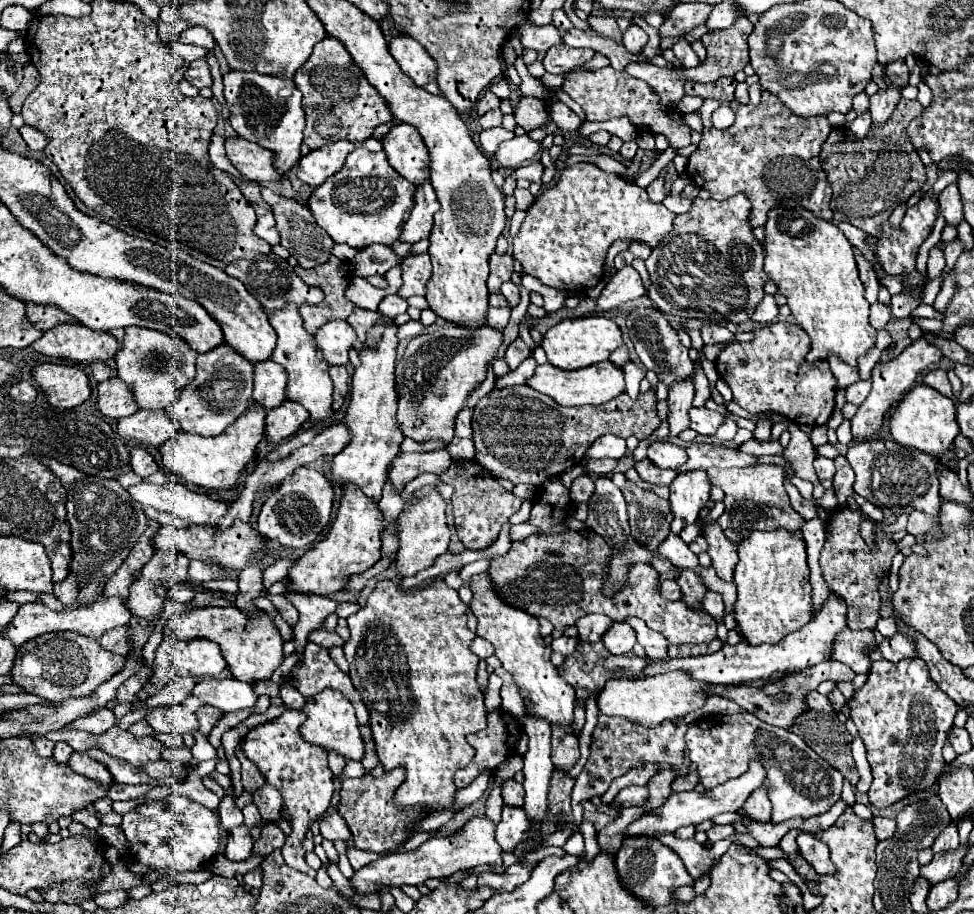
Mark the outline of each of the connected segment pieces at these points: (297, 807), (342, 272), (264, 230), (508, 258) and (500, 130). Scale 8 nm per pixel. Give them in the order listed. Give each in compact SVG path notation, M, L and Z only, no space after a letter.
M290 709L284 715L280 715L278 719L254 727L242 741L242 749L244 749L246 757L258 765L258 769L264 773L266 781L282 793L284 809L288 809L288 813L292 815L292 821L290 821L292 835L288 835L286 845L282 847L286 865L290 865L292 869L298 869L310 877L316 877L316 871L312 867L308 867L304 861L306 851L302 847L302 839L308 831L308 823L316 815L320 815L322 811L328 809L332 793L334 793L334 783L332 783L332 771L328 769L326 749L302 741L302 735L298 729L304 719L306 719L306 715L302 711Z
M330 257L328 263L318 265L314 269L296 267L298 277L314 287L324 291L324 301L320 305L302 305L300 315L304 319L304 329L308 333L316 333L322 323L332 319L346 319L354 309L354 303L344 299L344 289L348 281L348 263Z
M266 213L264 217L258 219L258 223L256 223L256 227L254 227L254 233L256 233L260 239L268 241L270 245L278 245L278 243L280 243L280 235L278 235L278 231L276 231L276 219L274 219L272 213Z
M494 253L490 257L490 277L488 277L488 291L500 291L500 285L504 281L510 281L510 275L514 271L512 267L512 255L510 253L504 253L504 255L498 255Z
M494 127L494 129L486 129L486 131L482 131L478 139L480 139L480 145L482 145L484 153L494 155L496 149L498 149L498 145L500 145L502 141L512 139L512 137L514 137L514 133L506 131L504 127Z

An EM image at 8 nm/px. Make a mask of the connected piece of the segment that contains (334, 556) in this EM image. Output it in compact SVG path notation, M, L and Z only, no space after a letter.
M344 485L344 497L340 501L336 521L332 523L332 529L328 531L328 537L320 541L316 547L312 547L308 553L304 553L294 565L294 569L290 569L290 575L288 575L290 591L310 593L310 595L330 595L346 587L346 581L350 575L364 573L376 561L380 561L382 557L380 537L384 527L386 527L386 521L378 503L374 503L362 491Z

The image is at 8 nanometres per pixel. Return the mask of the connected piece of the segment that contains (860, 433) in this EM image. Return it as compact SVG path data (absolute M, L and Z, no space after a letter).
M920 337L918 341L914 341L910 347L906 347L900 357L896 359L890 359L886 363L878 363L872 371L872 391L868 395L868 399L860 405L858 413L852 417L852 433L854 433L854 439L872 439L874 433L882 427L882 421L884 421L884 415L888 413L888 409L892 405L896 405L904 393L908 393L912 389L912 383L916 381L916 377L932 367L934 363L938 363L942 359L942 351L932 345L926 337Z

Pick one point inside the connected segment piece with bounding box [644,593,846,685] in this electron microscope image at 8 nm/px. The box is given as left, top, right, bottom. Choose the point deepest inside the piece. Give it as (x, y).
(812, 644)

